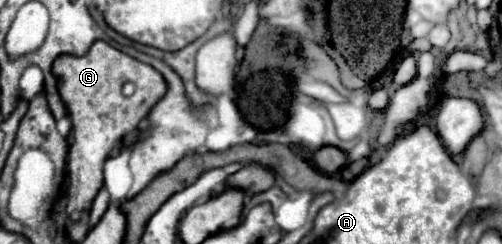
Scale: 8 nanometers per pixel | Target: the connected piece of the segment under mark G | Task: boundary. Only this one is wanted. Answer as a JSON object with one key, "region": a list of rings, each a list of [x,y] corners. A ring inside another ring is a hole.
{"region":[[[96,41],[82,57],[60,55],[52,65],[52,73],[58,79],[58,93],[72,119],[70,149],[66,157],[66,217],[70,217],[74,211],[90,211],[94,197],[102,189],[106,159],[120,151],[122,137],[134,131],[152,105],[166,93],[166,81],[156,69],[114,49],[106,41]],[[128,81],[136,85],[136,91],[130,97],[122,93],[122,85]]]}

